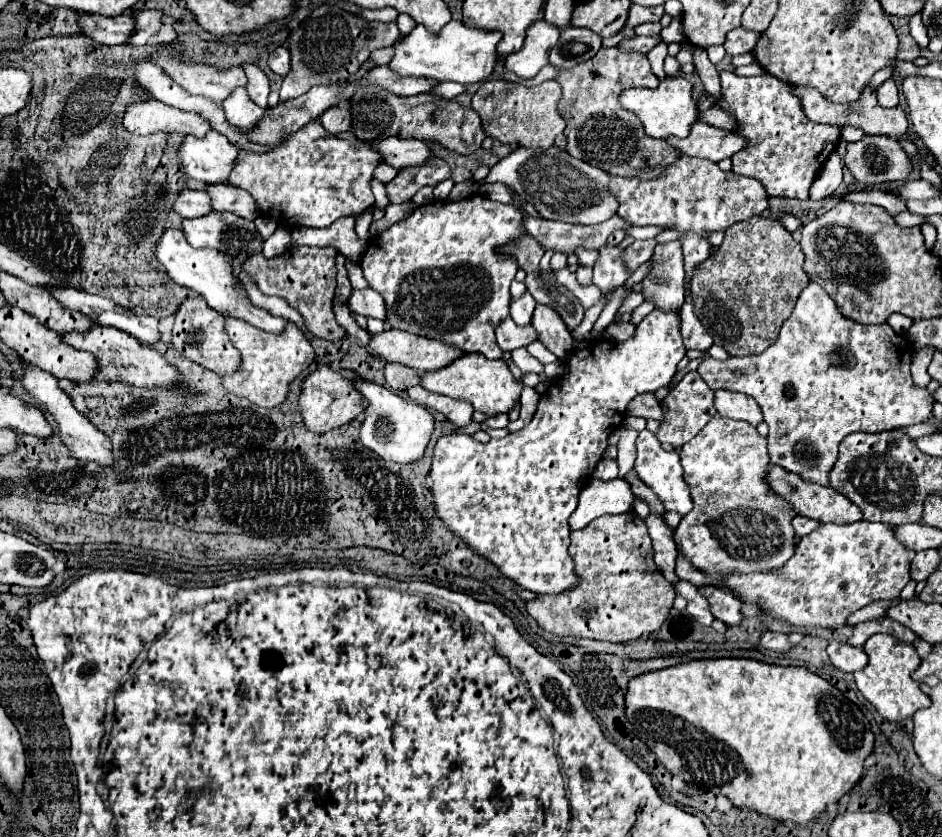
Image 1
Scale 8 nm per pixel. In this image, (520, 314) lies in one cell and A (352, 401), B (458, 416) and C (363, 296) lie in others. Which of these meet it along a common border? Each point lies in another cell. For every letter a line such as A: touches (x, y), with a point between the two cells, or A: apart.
A: apart
B: apart
C: apart

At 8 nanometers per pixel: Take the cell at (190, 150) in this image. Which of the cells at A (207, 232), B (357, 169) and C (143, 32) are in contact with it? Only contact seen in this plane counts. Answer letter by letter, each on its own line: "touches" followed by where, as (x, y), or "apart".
A: apart
B: touches (232, 165)
C: apart

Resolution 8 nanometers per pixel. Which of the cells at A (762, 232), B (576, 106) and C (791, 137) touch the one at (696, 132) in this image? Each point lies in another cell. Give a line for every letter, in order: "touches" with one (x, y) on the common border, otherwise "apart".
A: apart
B: touches (672, 146)
C: touches (742, 137)

